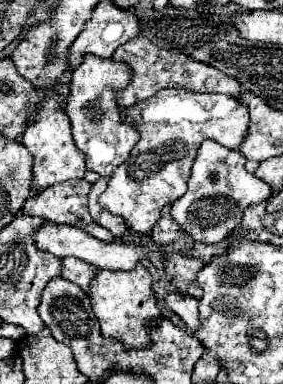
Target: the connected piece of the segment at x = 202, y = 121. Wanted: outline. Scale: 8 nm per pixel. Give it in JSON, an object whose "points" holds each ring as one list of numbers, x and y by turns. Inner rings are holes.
{"points":[[164,89,148,101,138,101,136,105,126,107,124,123,138,129,140,141,134,145,128,161,114,169,114,175,108,179,108,189,100,195,98,203,106,211,124,217,130,231,146,233,160,219,162,207,184,195,192,161,202,141,214,139,228,149,238,149,248,133,250,119,248,109,234,97]]}

